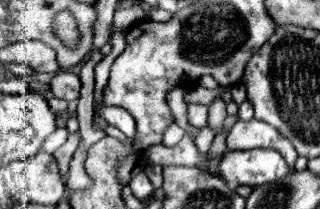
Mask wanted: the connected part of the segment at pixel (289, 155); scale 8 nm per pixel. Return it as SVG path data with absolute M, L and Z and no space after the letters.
M238 120L234 124L234 128L228 132L226 144L228 144L228 150L274 148L284 156L284 160L290 168L294 168L294 162L298 158L298 152L292 148L290 140L280 136L280 132L276 132L276 128L272 128L260 120L248 120L248 122Z

